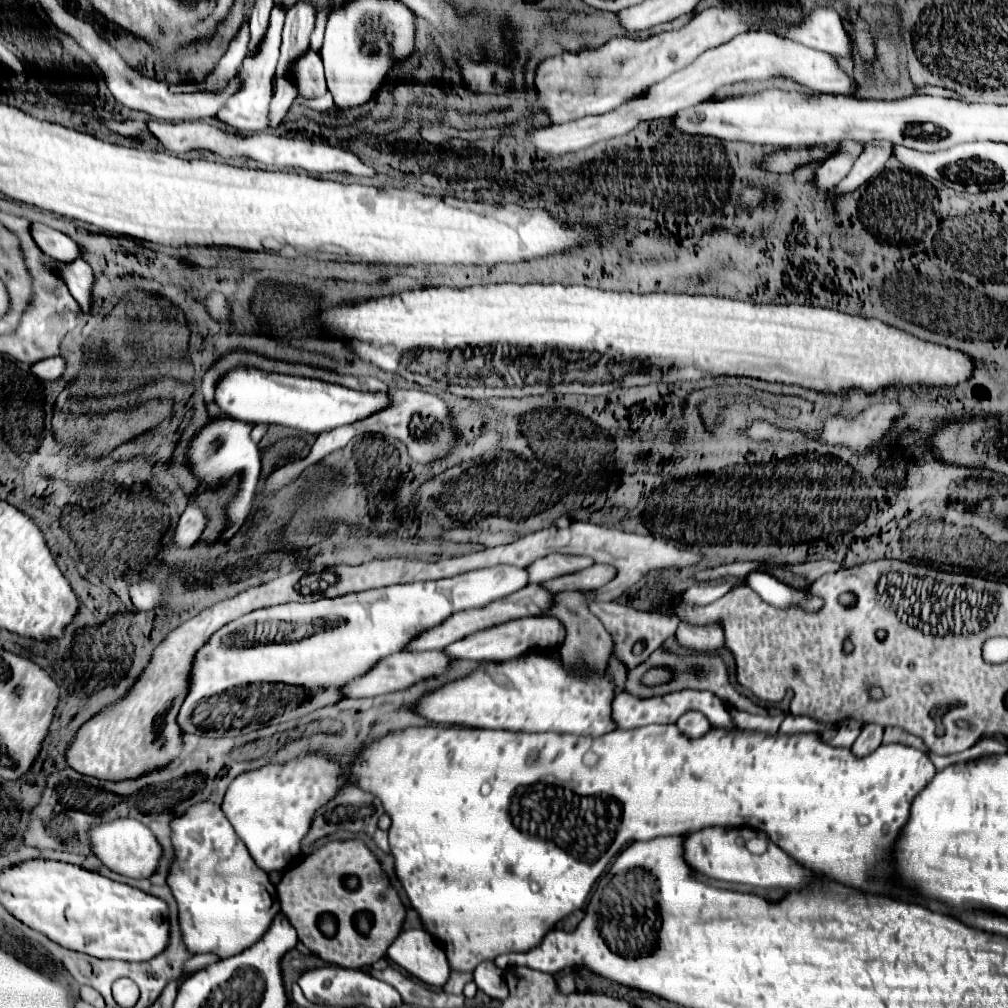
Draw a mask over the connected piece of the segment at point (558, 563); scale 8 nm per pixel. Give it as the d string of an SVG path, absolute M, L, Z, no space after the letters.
M549 554L529 566L529 580L531 582L547 582L565 574L573 574L585 570L593 564L593 558L587 556L565 556L565 554Z

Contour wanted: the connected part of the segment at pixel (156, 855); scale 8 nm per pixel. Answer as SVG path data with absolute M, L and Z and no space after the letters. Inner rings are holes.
M117 818L117 822L107 822L105 826L95 826L91 842L93 842L93 852L107 868L111 868L113 872L119 872L123 876L129 876L129 878L151 878L157 870L157 864L159 864L161 852L163 852L155 834L133 818Z

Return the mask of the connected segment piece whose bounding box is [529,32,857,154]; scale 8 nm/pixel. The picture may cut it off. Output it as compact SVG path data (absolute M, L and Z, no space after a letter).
M749 32L739 34L727 44L721 44L713 50L705 50L705 54L697 56L693 62L683 64L683 68L675 70L673 74L665 76L655 88L647 92L645 98L635 100L633 96L625 98L625 104L617 106L615 110L601 114L601 118L581 118L581 122L569 122L561 126L547 126L537 132L533 132L529 138L539 150L563 154L587 148L599 140L607 140L619 134L629 132L635 128L635 124L645 120L661 120L675 116L681 108L693 106L693 101L707 100L715 90L729 86L734 89L735 82L743 80L767 80L773 76L785 76L799 84L809 86L815 92L831 92L831 94L849 94L855 92L857 84L847 78L847 74L839 68L837 60L829 56L827 52L819 52L813 48L807 48L797 42L789 42L783 38L777 38L767 32Z

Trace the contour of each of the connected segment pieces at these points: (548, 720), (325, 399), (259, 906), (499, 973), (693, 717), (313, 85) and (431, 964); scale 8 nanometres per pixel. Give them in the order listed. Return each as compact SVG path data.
M547 654L521 656L503 664L489 664L479 668L477 672L449 682L445 688L439 688L427 696L423 696L417 704L423 718L431 722L445 724L463 724L473 728L487 730L513 730L513 732L567 732L567 734L591 734L601 736L615 730L611 722L611 700L613 700L613 684L609 678L595 676L569 676L561 658L551 658Z
M235 366L217 380L215 404L233 418L249 420L255 424L281 424L301 432L321 434L323 430L353 424L389 408L391 398L387 392L359 392L317 378L267 372L253 366Z
M203 802L171 822L177 860L167 884L179 904L179 922L187 948L193 954L213 952L221 958L235 956L255 944L279 912L275 886L251 858L247 846L235 834L221 806Z
M481 962L475 970L475 984L479 990L483 990L487 996L505 1000L507 998L507 984L505 984L504 970L498 968L493 962Z
M685 712L677 720L677 728L687 738L701 738L701 736L705 736L711 730L707 718L701 712Z
M307 50L295 62L297 62L297 66L293 66L293 70L291 70L291 82L297 88L297 96L301 96L305 100L323 96L327 92L327 84L325 84L323 62L321 62L319 54L315 54L313 50Z
M425 930L401 932L399 938L389 946L387 956L429 986L441 988L451 976L445 950L441 944L437 946L435 938Z

